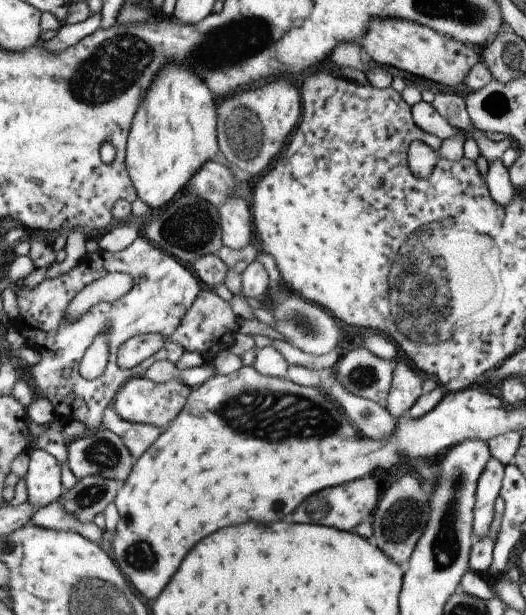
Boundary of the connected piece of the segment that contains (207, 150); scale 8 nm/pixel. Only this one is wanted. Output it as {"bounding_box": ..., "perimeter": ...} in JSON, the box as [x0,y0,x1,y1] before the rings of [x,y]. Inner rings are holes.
{"bounding_box":[127,64,219,212],"perimeter":[[[167,64],[149,88],[145,104],[141,104],[137,120],[133,122],[127,152],[129,174],[133,176],[133,184],[137,186],[141,202],[145,202],[149,208],[159,208],[163,212],[181,190],[187,192],[191,180],[205,168],[205,164],[209,164],[209,160],[219,154],[219,102],[211,92],[213,90],[201,76],[179,64]]]}

